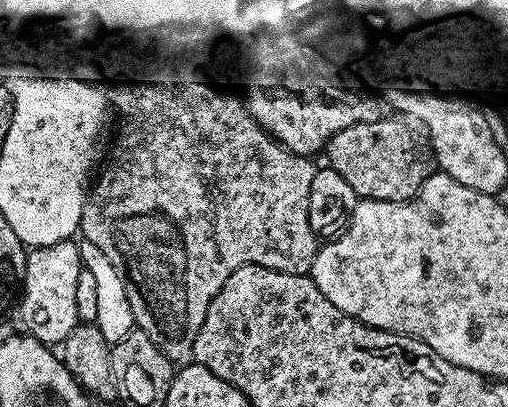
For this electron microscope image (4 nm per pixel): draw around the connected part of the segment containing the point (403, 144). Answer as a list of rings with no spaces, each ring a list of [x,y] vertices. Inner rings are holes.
[[[394,118],[389,120],[364,120],[354,126],[346,126],[346,130],[338,130],[330,138],[326,149],[327,167],[334,169],[342,178],[346,178],[350,190],[354,190],[357,198],[366,200],[389,200],[398,202],[399,200],[411,200],[419,192],[422,182],[432,175],[434,171],[433,161],[430,159],[430,152],[421,141],[410,134],[410,130],[404,125],[403,119]]]

